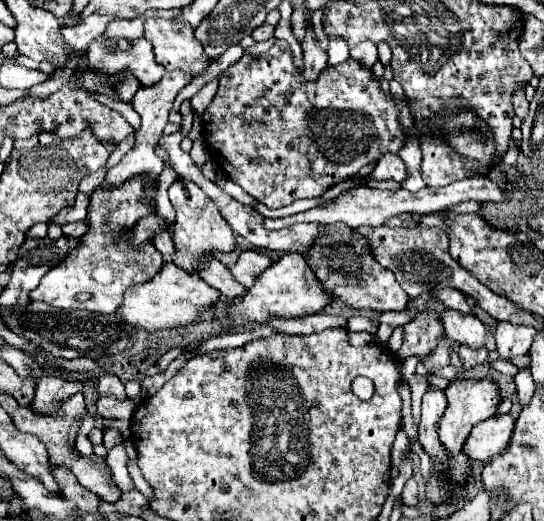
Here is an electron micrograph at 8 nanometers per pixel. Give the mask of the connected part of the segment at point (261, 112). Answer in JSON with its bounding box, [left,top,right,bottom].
[204,39,422,209]

